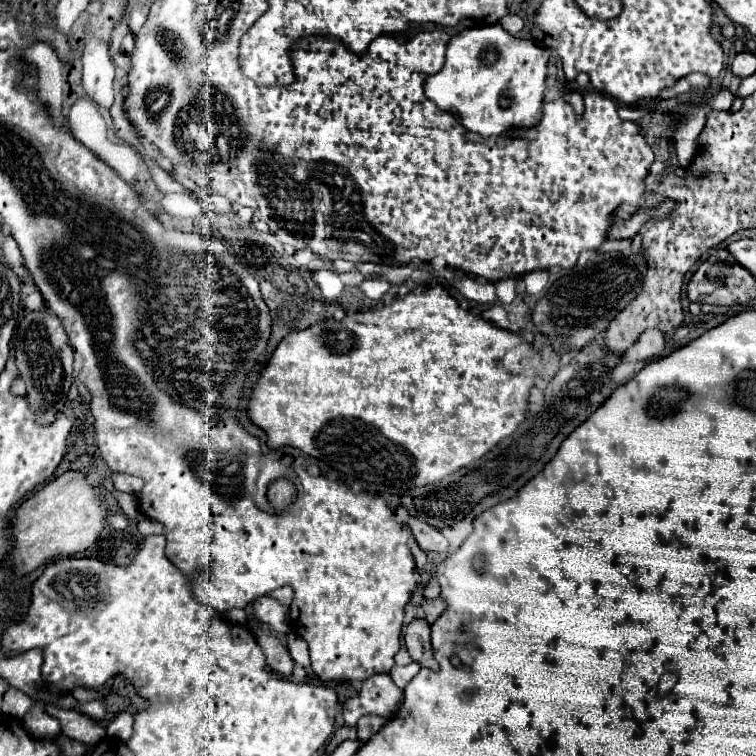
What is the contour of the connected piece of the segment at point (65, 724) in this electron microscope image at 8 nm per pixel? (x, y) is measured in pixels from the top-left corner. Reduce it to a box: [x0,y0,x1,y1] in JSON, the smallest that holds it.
[45,705,105,745]

